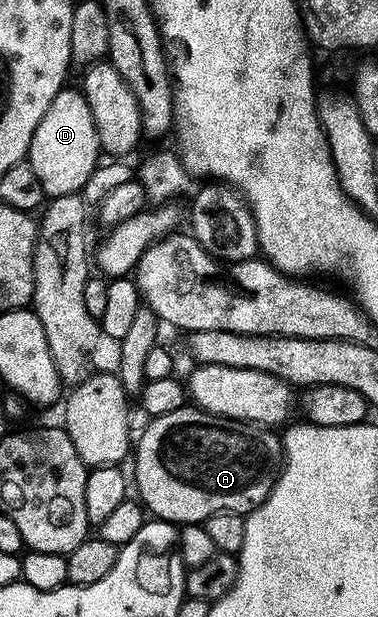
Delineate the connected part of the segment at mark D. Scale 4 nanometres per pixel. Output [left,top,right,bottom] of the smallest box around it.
[29,86,103,198]

